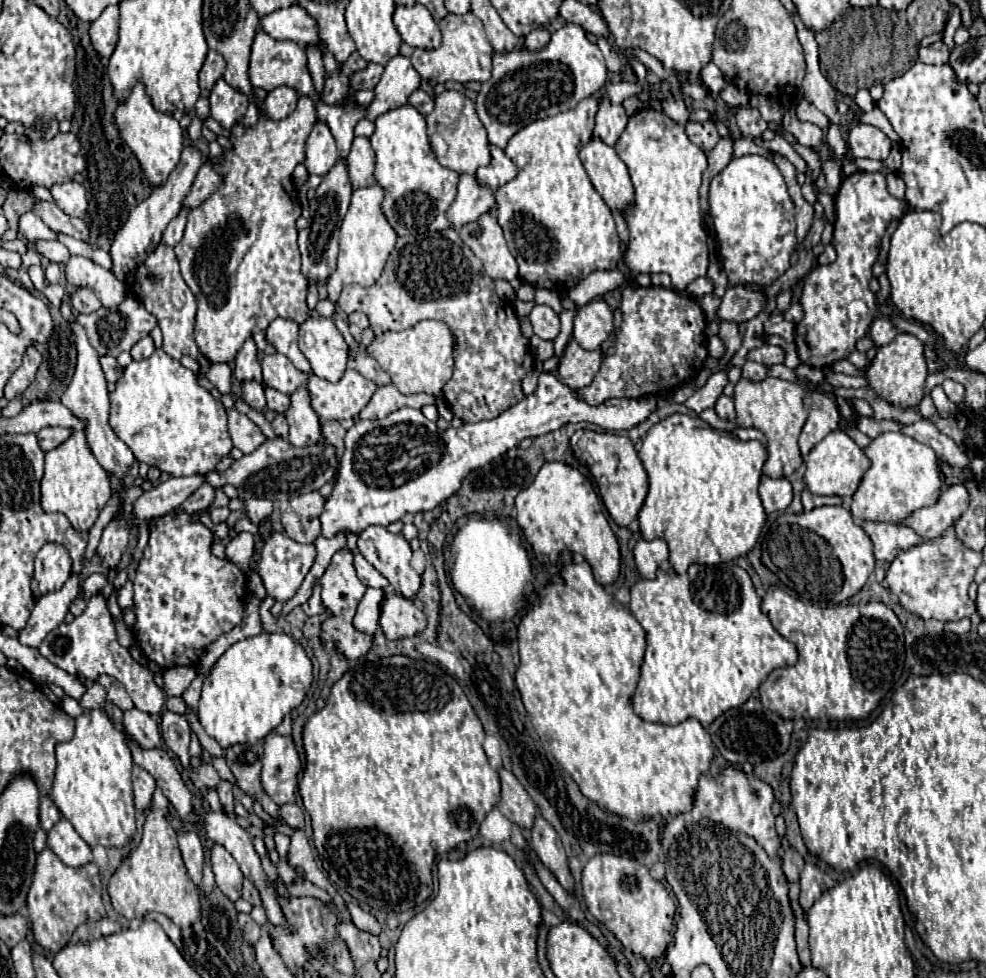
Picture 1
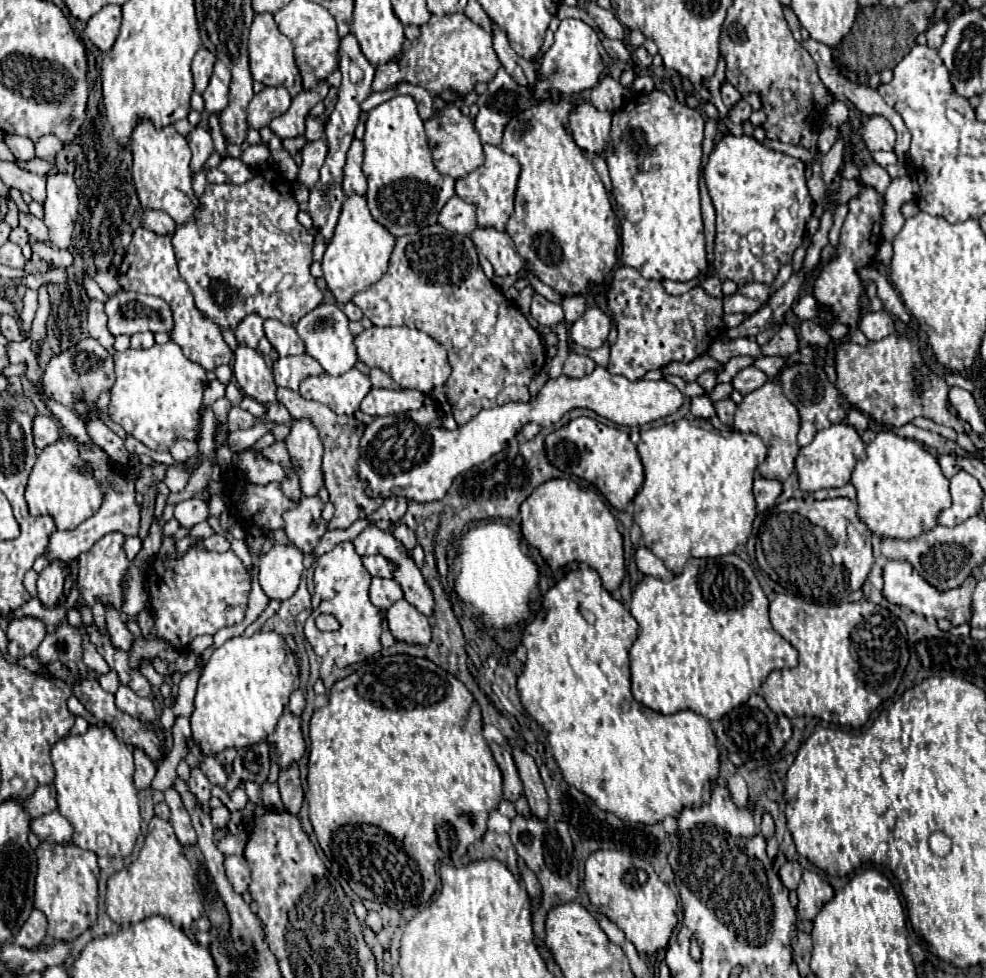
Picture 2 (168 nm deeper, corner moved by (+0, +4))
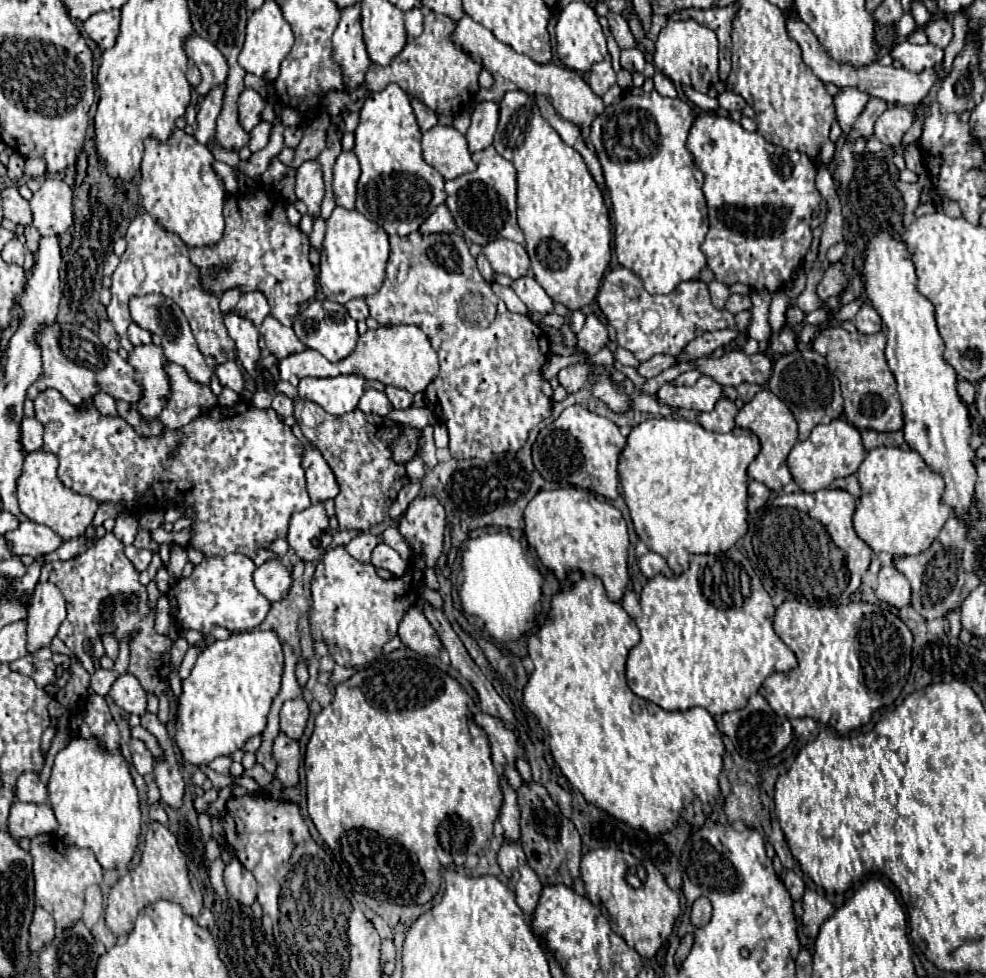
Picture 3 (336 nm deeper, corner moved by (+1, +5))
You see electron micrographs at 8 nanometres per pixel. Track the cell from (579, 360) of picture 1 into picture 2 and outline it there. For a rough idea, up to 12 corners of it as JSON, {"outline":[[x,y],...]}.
{"outline":[[569,353],[563,375],[585,377],[595,369],[587,355]]}

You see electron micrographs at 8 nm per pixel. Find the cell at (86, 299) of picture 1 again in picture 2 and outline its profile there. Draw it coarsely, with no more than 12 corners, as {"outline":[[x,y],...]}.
{"outline":[[103,303],[89,305],[89,335],[105,349],[111,349],[115,337],[107,331]]}

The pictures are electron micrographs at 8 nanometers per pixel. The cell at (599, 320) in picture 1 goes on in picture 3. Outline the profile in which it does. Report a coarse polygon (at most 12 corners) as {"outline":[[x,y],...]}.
{"outline":[[586,316],[576,340],[584,352],[594,354],[608,342],[602,318]]}

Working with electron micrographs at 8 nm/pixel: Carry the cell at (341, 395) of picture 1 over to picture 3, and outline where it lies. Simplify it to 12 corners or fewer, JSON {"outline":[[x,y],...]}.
{"outline":[[356,374],[302,378],[298,394],[330,414],[358,406],[366,380]]}

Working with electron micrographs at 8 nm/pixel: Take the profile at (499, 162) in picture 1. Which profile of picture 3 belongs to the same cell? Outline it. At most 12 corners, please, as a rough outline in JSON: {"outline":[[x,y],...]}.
{"outline":[[492,146],[446,182],[446,204],[470,242],[524,244],[516,170]]}

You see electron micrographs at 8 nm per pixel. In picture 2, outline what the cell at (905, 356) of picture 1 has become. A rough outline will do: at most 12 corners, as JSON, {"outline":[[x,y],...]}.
{"outline":[[897,333],[835,349],[837,389],[881,425],[915,417],[963,433],[947,383]]}

